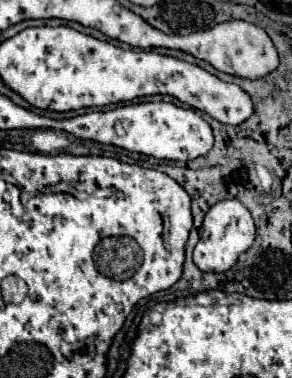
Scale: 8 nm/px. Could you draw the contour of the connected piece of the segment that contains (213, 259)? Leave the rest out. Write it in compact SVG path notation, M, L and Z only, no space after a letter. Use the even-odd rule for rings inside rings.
M221 200L215 206L211 206L209 212L205 214L199 236L201 236L201 240L193 250L193 260L199 266L199 270L203 270L203 272L209 272L209 270L211 272L225 272L237 262L239 254L253 244L255 224L253 224L249 210L239 200ZM243 230L247 234L245 236L247 240L243 240ZM237 250L241 250L241 252L237 252Z

